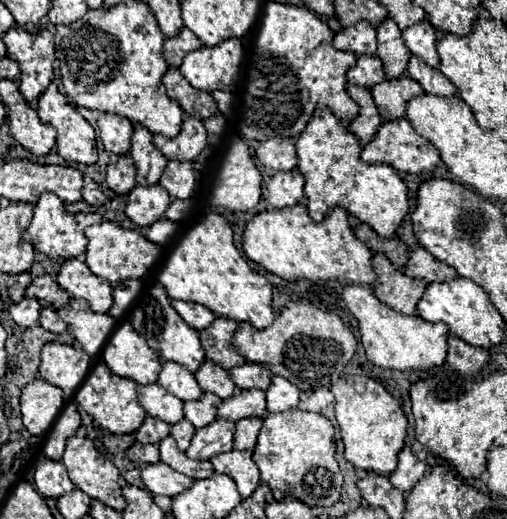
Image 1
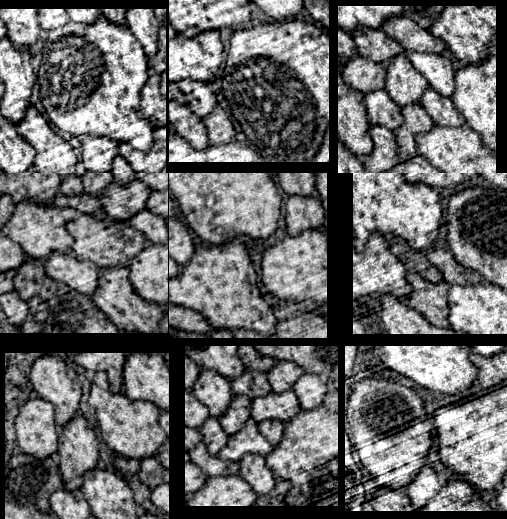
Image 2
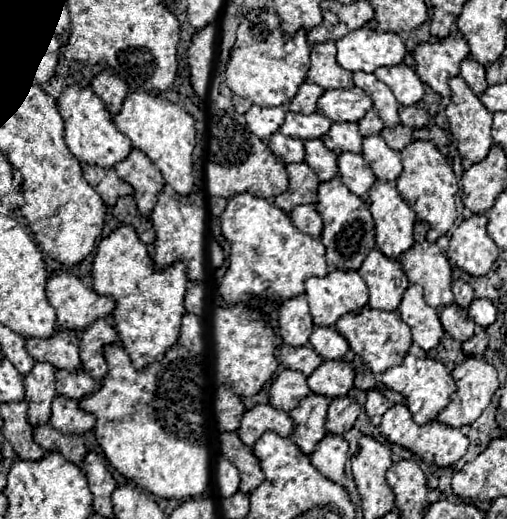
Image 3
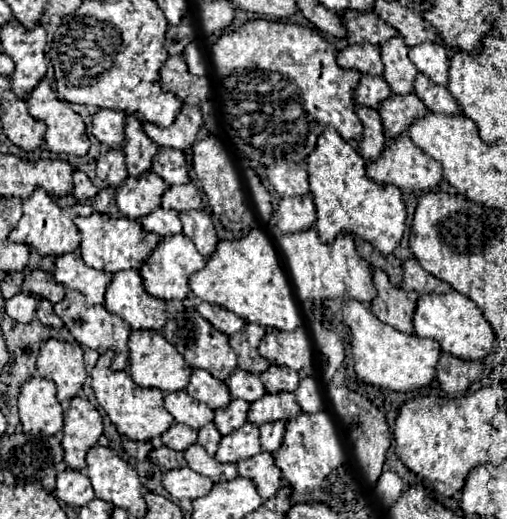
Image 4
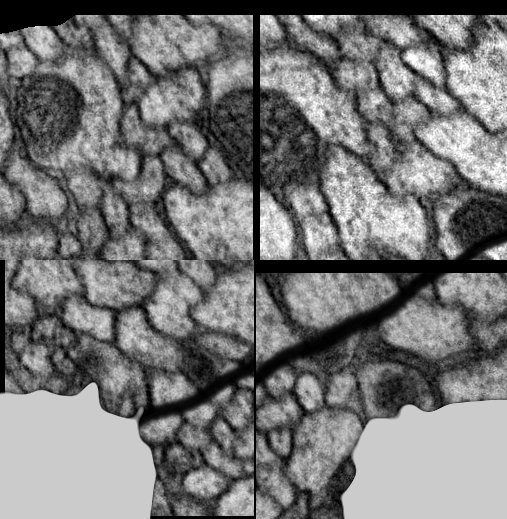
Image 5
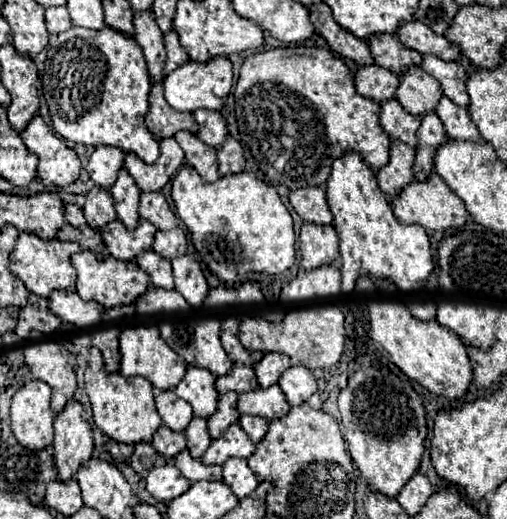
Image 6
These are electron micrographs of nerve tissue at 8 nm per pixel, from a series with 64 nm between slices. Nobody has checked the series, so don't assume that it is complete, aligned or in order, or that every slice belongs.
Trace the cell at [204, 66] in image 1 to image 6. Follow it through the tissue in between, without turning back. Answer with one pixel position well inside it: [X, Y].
[193, 86]

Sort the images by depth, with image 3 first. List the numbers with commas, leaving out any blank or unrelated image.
3, 1, 4, 5, 2, 6

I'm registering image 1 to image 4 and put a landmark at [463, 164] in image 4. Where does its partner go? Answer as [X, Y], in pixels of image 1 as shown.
[466, 155]

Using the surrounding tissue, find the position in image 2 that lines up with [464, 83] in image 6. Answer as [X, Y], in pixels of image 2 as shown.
[452, 81]

